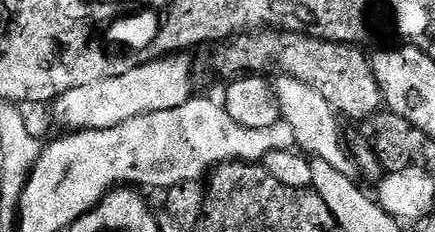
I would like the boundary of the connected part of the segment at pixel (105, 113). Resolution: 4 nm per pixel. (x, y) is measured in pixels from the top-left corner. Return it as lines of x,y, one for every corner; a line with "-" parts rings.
191,56
161,57
158,61
128,69
126,75
102,79
102,83
90,83
90,87
74,87
74,91
66,91
66,95
54,102
56,117
62,124
69,125
67,128
72,131
109,129
138,115
182,107
182,103
192,100
194,96
192,61
188,57

